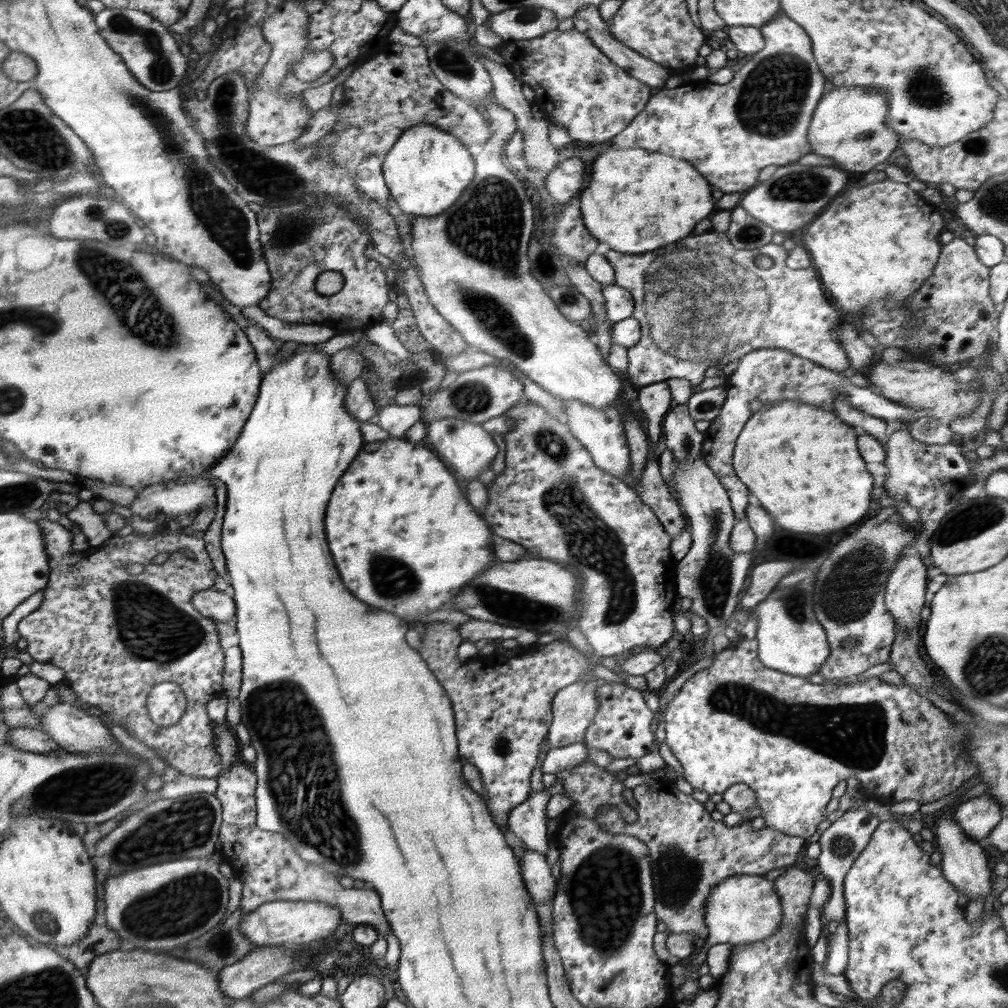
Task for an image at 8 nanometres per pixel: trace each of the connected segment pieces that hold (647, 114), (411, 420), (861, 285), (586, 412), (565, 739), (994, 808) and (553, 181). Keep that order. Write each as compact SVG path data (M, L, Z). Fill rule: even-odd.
M784 12L773 16L761 33L765 45L727 84L711 83L709 80L690 79L672 89L662 88L650 96L647 105L609 143L612 148L638 148L662 152L674 158L688 160L694 168L722 192L742 192L758 182L760 170L774 164L777 168L810 154L808 141L809 124L817 104L824 95L826 79L813 57L811 38L808 33Z
M397 403L384 407L377 415L377 425L388 432L389 438L404 437L416 422L423 420L420 406L399 406Z
M888 178L863 186L852 184L852 188L828 204L808 228L804 247L818 268L821 283L835 298L845 317L857 318L872 300L894 299L896 303L907 300L932 276L944 245L940 240L944 221L938 211L938 206L926 203L907 184Z
M572 399L565 401L565 410L566 417L568 417L567 424L571 433L591 454L596 467L612 473L618 478L630 471L631 458L629 457L629 446L625 435L623 418L616 407L597 409L586 403L581 403L581 400Z
M601 681L574 682L558 690L551 704L553 714L546 749L584 743L586 729L598 712L596 687Z
M984 793L955 807L953 819L969 839L977 842L989 836L990 831L1003 819L1002 806Z
M578 157L568 158L546 176L545 190L554 202L567 204L572 199L579 198L579 194L584 188L586 170L585 164L578 160Z

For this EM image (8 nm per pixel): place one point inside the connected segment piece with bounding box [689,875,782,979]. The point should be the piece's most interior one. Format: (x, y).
(745, 909)

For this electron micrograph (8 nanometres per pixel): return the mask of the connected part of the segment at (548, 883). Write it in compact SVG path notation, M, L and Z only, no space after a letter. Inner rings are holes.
M527 849L521 856L521 875L527 892L536 904L552 902L557 879L551 873L546 854Z

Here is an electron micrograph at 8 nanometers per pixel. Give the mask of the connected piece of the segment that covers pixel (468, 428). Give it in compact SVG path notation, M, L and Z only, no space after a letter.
M442 418L424 420L427 425L428 440L432 450L441 458L444 463L450 464L456 474L460 474L466 480L478 478L478 474L492 468L492 463L499 458L500 449L492 434L486 432L481 425L466 422L456 418Z

